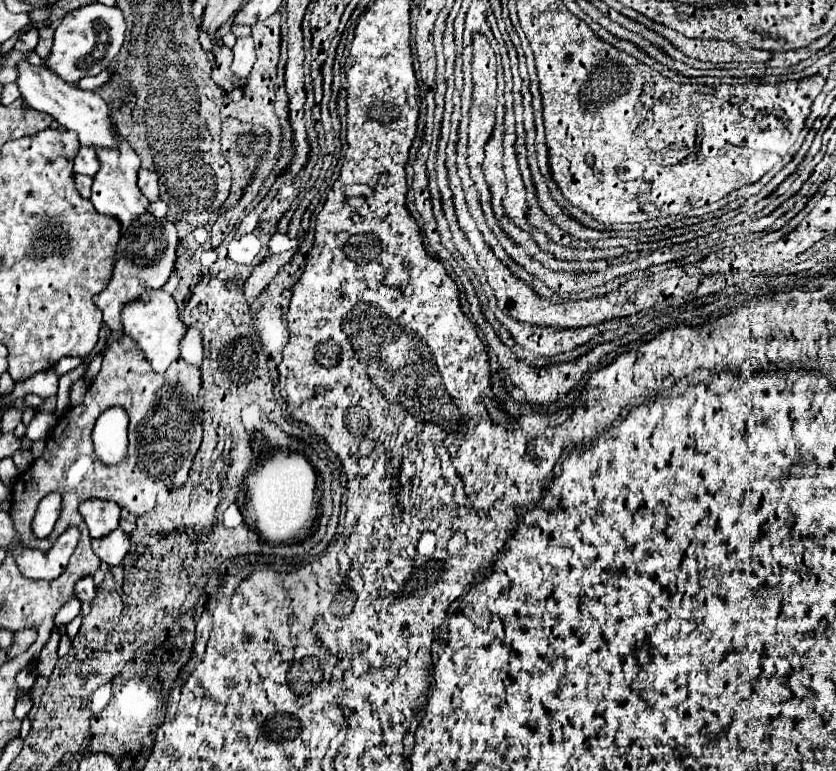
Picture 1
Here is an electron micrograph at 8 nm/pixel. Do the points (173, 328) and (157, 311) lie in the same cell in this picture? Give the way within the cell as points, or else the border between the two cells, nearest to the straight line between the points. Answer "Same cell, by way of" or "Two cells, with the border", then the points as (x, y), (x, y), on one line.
Same cell, by way of (167, 318)

